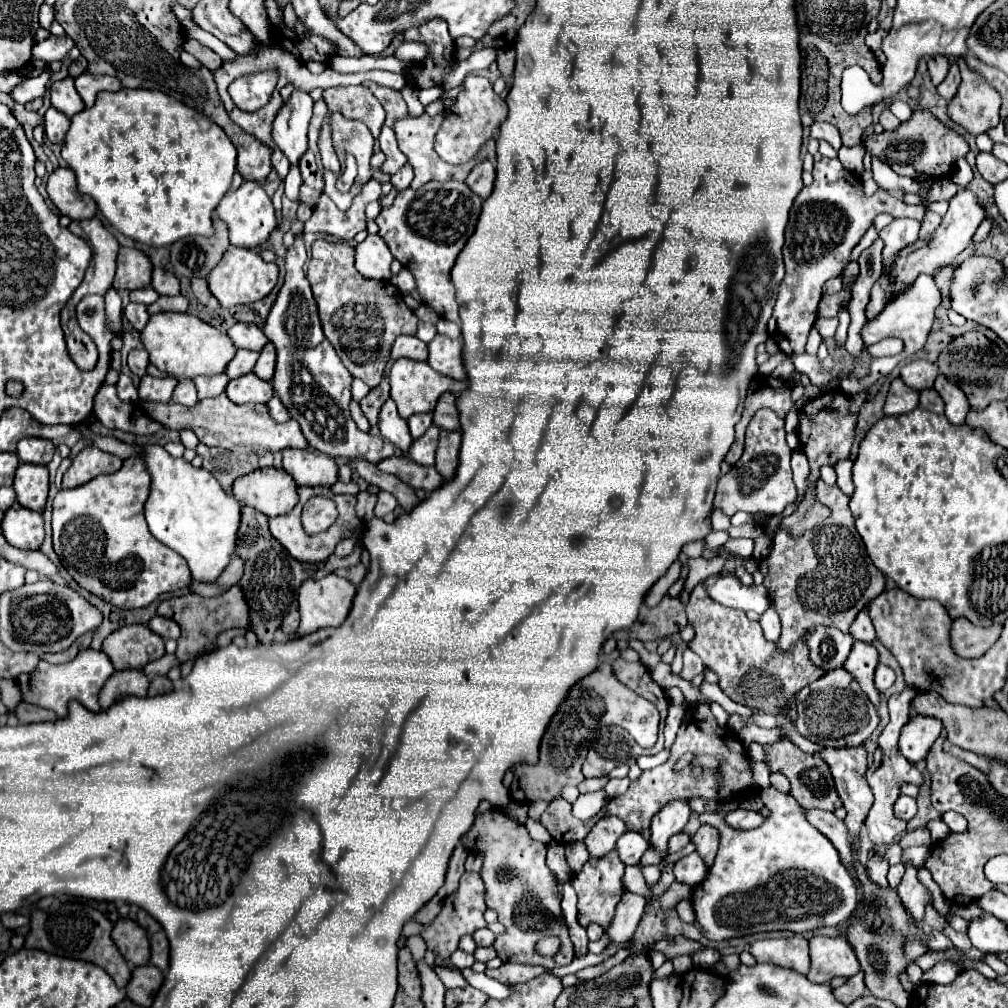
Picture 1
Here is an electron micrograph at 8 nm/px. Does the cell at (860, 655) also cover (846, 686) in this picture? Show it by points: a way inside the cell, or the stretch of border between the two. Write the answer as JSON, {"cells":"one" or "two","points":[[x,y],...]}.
{"cells":"two","points":[[843,668],[851,676],[854,676],[854,679],[860,684],[862,691],[866,693],[868,699],[877,708]]}

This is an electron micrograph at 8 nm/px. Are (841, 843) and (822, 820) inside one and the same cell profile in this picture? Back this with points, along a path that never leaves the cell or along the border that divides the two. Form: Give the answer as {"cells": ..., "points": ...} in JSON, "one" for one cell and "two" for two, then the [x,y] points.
{"cells":"one","points":[[830,832]]}

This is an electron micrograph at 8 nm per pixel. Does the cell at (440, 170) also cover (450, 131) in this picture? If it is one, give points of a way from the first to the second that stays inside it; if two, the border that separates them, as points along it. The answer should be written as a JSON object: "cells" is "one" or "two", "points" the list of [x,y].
{"cells":"two","points":[[445,111],[446,120],[436,133],[434,143],[435,152],[444,161],[454,165],[466,164],[477,156],[477,152],[487,140],[495,138]]}

